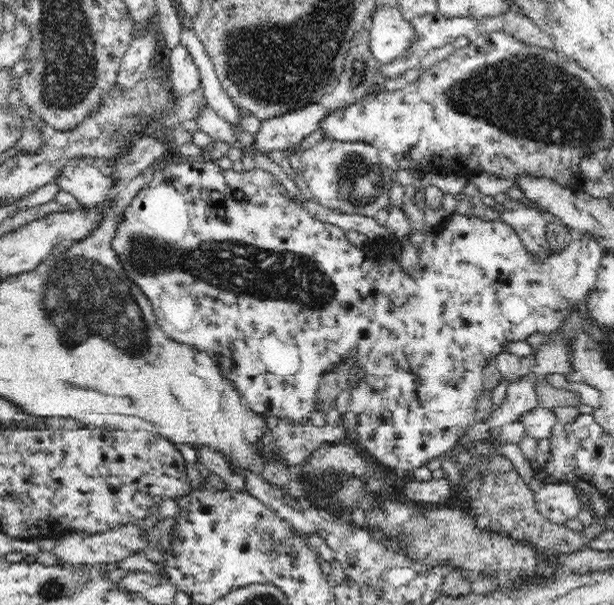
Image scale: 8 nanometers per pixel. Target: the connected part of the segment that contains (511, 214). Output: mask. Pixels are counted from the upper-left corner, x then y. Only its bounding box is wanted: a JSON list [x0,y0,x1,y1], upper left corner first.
[504,201,551,254]

